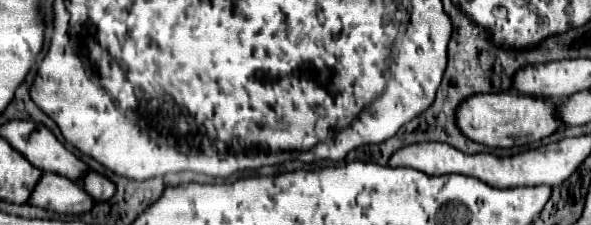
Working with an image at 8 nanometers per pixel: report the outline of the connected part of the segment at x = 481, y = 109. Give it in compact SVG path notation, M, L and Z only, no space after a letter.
M501 91L501 93L475 93L463 99L455 109L455 119L459 131L467 139L487 147L505 149L505 147L535 143L555 133L561 127L561 123L553 113L555 113L555 103L549 99L533 99L529 95Z

